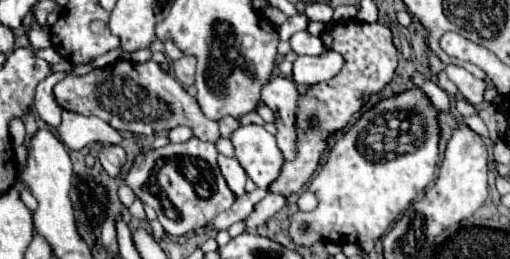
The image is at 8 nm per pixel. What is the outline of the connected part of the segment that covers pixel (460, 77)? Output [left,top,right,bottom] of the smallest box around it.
[445,66,485,104]

